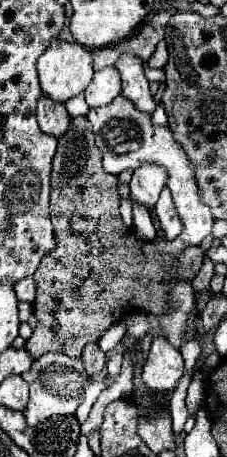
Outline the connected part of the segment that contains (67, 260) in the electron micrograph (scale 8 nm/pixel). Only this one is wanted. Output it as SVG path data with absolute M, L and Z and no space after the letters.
M78 116L78 118L72 118L70 122L70 128L58 138L58 148L56 148L56 154L54 154L54 162L52 162L52 200L50 200L50 220L54 224L54 240L56 240L56 248L50 250L38 270L34 272L34 280L38 284L38 292L36 292L36 300L34 300L34 314L38 318L38 324L30 336L30 340L26 340L26 352L36 360L40 358L42 354L46 352L62 352L70 358L80 358L82 354L82 348L90 342L98 342L100 336L116 322L120 322L122 318L126 318L128 314L132 312L138 312L138 310L146 310L146 312L152 312L152 314L162 314L166 312L168 308L168 296L166 296L166 286L170 282L170 272L176 272L178 278L184 278L184 280L192 280L200 266L202 266L202 258L204 258L204 250L198 246L198 248L186 248L186 252L182 252L182 256L162 256L158 252L154 252L154 246L150 244L150 250L146 248L148 244L146 242L140 242L134 234L132 234L132 228L124 226L122 218L120 218L120 212L118 212L118 204L120 204L120 196L116 192L116 186L118 186L118 176L114 174L108 174L104 168L102 168L102 152L98 150L98 146L94 144L94 132L92 132L92 126L88 122L86 116Z

